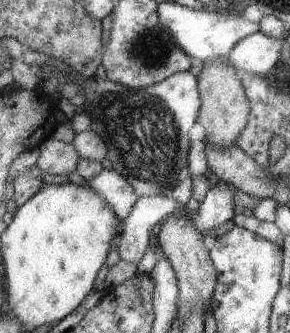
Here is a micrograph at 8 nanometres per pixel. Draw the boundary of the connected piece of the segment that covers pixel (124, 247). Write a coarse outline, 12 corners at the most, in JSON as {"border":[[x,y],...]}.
{"border":[[141,196],[116,241],[119,258],[138,263],[165,216],[187,213],[168,196]]}

